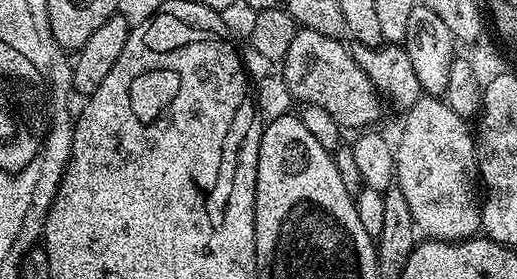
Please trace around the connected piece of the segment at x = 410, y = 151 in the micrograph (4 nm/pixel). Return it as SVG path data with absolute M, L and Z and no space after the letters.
M427 95L419 98L412 109L405 112L403 119L400 139L394 147L395 176L396 185L407 198L415 230L423 238L446 242L462 242L473 238L481 230L481 204L478 194L477 144L469 122L453 113L443 98Z

